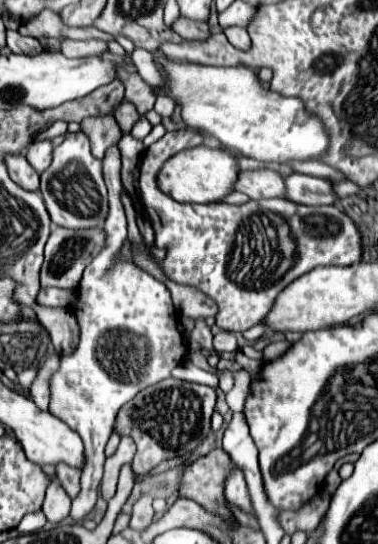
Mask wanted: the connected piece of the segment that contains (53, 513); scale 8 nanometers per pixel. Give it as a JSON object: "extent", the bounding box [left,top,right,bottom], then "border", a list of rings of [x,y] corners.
{"extent":[42,466,72,524],"border":[[[48,466],[48,470],[44,470],[44,472],[52,476],[52,484],[46,490],[46,500],[44,500],[42,512],[44,512],[44,516],[46,516],[48,522],[58,524],[58,522],[62,522],[68,516],[72,500],[68,498],[68,494],[64,494],[64,488],[60,486],[60,482],[58,482],[56,472],[52,470],[52,466]]]}

